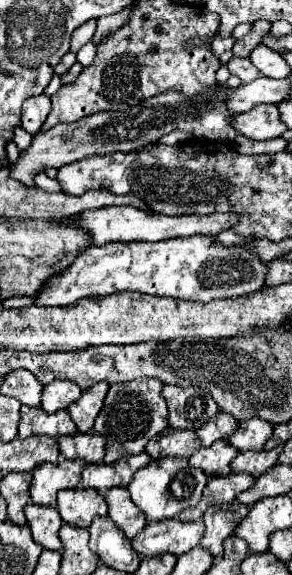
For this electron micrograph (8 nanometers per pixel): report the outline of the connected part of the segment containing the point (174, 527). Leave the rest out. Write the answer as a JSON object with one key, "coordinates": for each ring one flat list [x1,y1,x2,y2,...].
{"coordinates":[[180,519,150,521,134,539,132,547,144,557,154,557,162,553,182,555,200,543,204,531,202,521,186,523]]}

